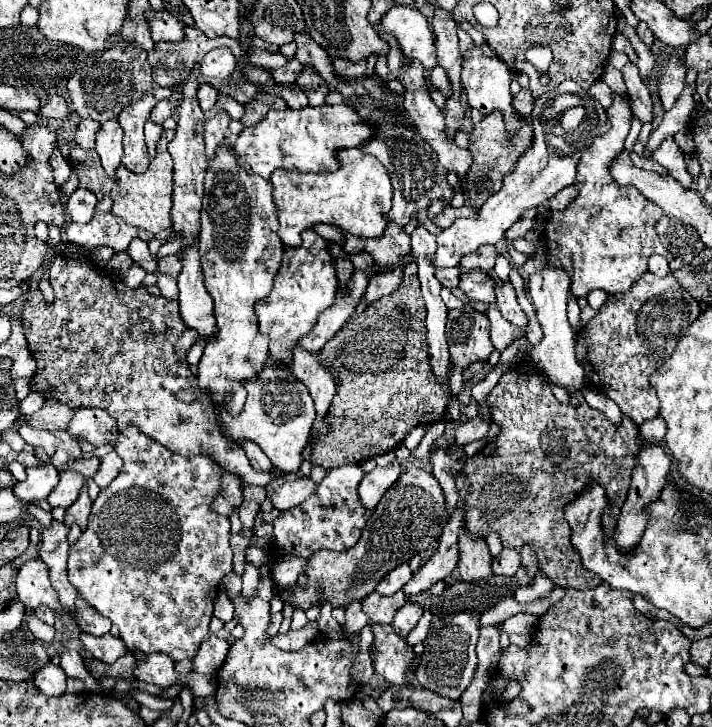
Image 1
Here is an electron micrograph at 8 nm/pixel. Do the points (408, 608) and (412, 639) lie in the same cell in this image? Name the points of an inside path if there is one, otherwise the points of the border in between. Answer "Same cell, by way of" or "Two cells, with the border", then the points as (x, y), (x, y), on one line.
Two cells, with the border (406, 637), (417, 626), (420, 618), (424, 614), (425, 609)

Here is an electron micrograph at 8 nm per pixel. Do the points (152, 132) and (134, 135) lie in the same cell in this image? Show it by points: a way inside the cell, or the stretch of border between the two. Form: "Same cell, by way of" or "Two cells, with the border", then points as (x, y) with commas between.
Two cells, with the border (150, 119), (146, 122), (144, 126), (144, 135), (145, 142), (147, 145), (147, 151), (149, 153), (149, 156), (151, 156), (151, 160)

